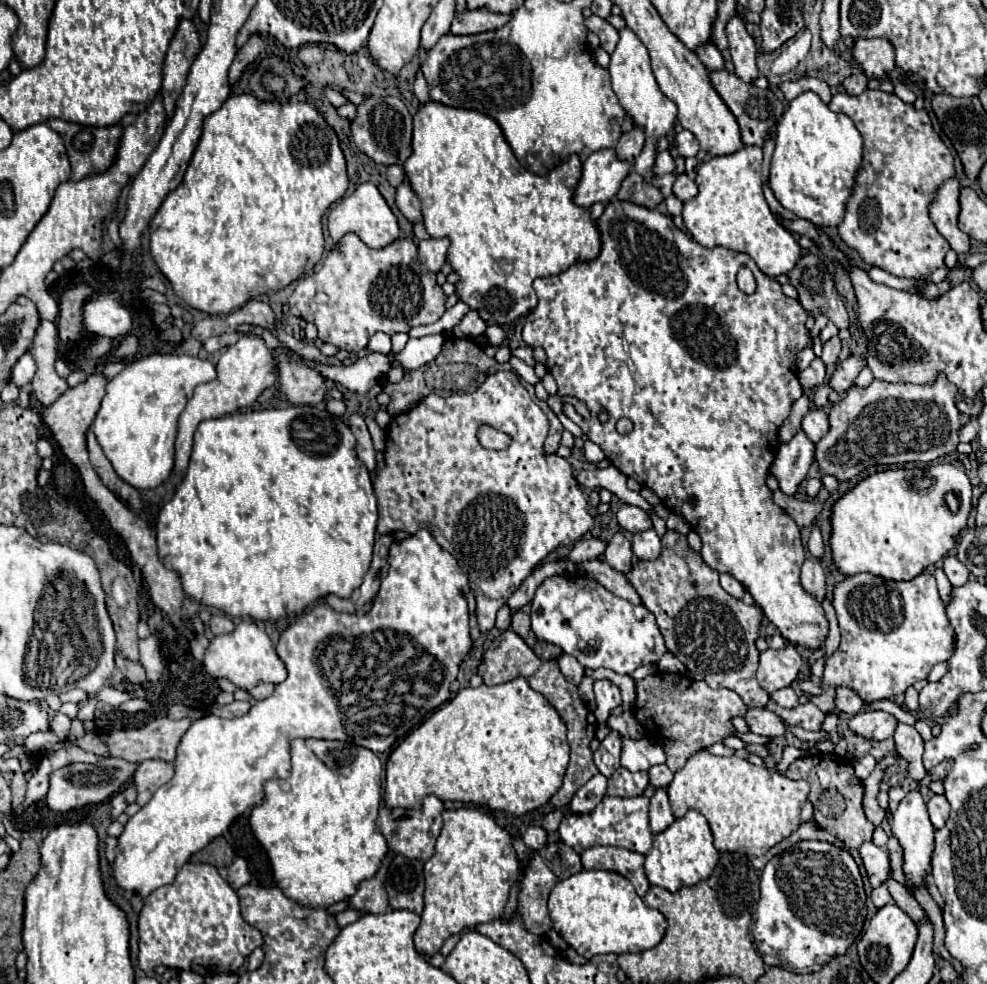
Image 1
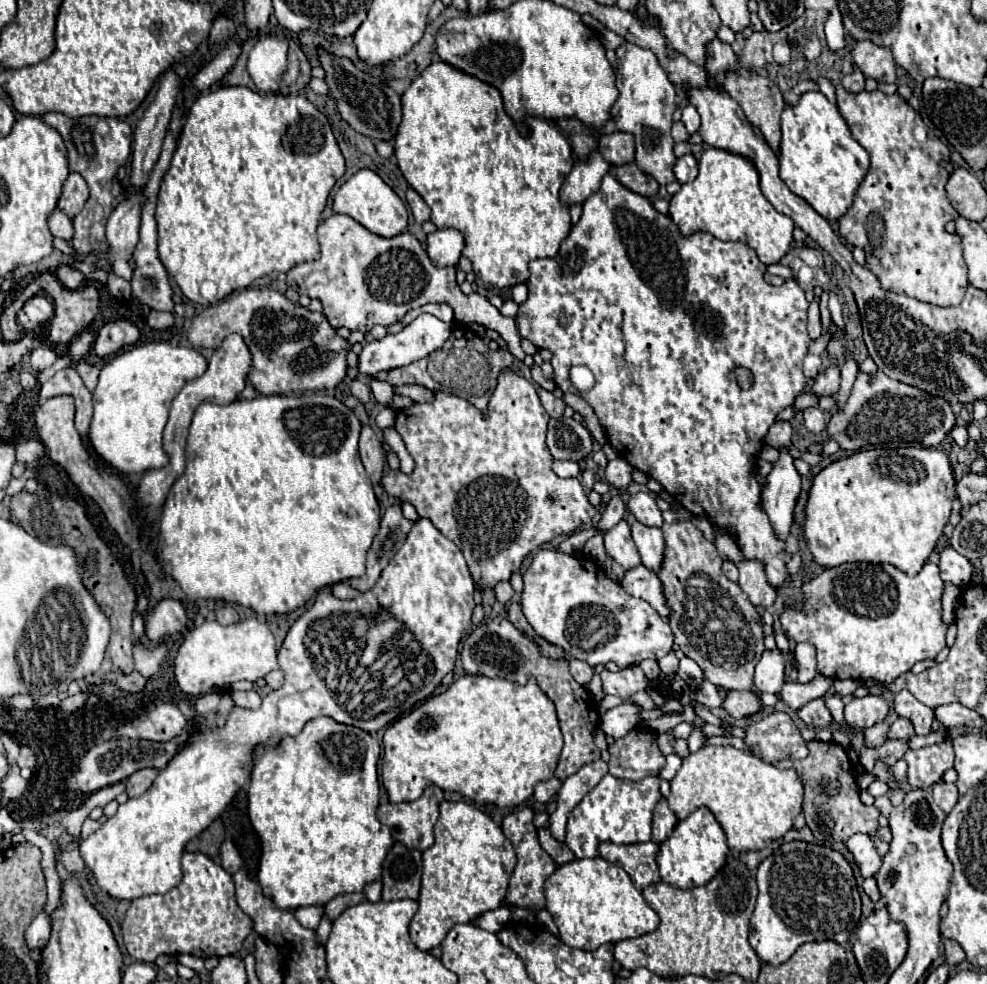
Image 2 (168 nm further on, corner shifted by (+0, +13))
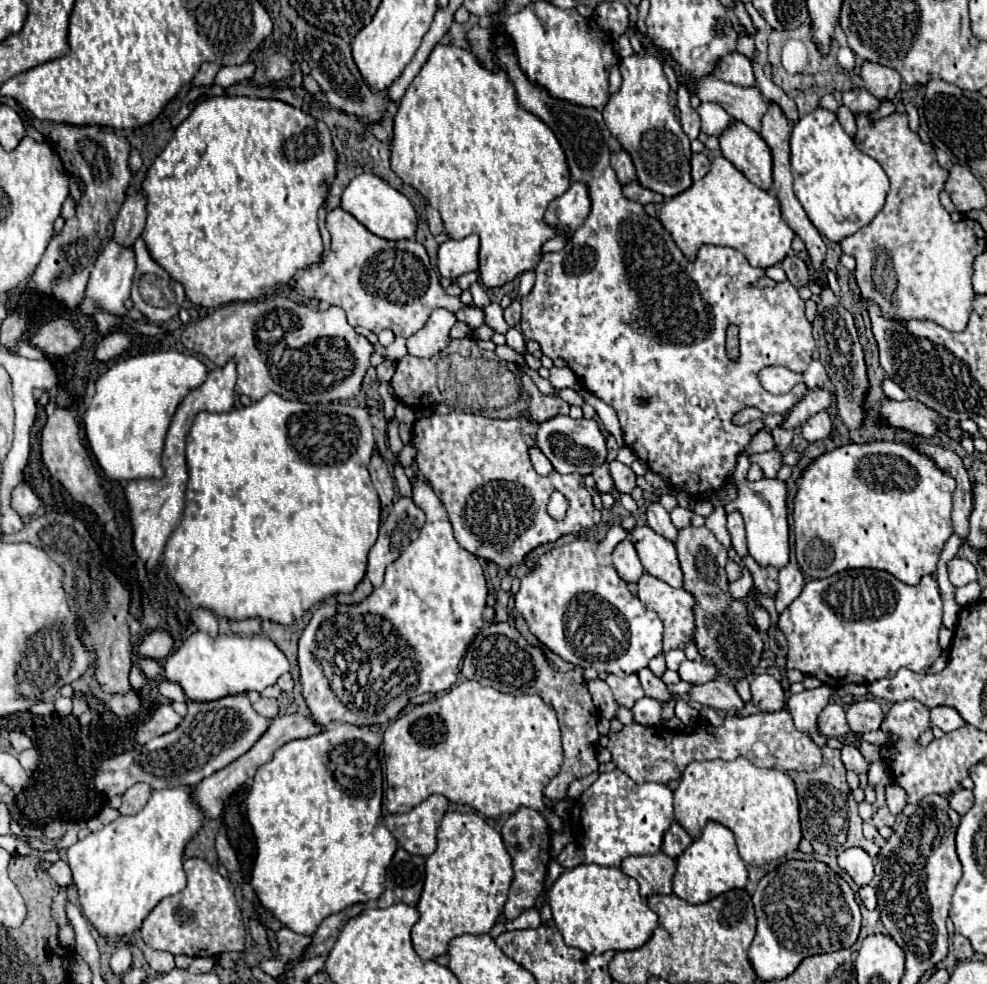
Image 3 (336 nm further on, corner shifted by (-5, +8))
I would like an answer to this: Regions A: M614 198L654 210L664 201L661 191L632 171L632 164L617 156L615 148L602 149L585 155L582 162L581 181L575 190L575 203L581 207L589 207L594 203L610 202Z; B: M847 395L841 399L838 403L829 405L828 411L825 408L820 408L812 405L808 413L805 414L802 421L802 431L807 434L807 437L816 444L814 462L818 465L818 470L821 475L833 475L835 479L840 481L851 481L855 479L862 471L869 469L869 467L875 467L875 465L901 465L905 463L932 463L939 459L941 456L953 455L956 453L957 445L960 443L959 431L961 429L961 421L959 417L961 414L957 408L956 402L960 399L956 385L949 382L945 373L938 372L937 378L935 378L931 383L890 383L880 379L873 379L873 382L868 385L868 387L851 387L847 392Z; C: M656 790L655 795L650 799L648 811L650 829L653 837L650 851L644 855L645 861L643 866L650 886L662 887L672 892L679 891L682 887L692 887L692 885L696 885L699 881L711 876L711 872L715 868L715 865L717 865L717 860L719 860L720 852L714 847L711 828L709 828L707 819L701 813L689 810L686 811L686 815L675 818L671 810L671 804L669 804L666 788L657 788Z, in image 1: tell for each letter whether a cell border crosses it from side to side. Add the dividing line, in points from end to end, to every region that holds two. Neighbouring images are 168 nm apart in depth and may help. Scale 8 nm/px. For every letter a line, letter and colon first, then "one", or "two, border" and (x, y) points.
A: two, border (631, 169), (620, 183), (616, 197)
B: two, border (828, 411), (828, 430), (816, 444)
C: two, border (676, 818), (660, 831), (653, 833)

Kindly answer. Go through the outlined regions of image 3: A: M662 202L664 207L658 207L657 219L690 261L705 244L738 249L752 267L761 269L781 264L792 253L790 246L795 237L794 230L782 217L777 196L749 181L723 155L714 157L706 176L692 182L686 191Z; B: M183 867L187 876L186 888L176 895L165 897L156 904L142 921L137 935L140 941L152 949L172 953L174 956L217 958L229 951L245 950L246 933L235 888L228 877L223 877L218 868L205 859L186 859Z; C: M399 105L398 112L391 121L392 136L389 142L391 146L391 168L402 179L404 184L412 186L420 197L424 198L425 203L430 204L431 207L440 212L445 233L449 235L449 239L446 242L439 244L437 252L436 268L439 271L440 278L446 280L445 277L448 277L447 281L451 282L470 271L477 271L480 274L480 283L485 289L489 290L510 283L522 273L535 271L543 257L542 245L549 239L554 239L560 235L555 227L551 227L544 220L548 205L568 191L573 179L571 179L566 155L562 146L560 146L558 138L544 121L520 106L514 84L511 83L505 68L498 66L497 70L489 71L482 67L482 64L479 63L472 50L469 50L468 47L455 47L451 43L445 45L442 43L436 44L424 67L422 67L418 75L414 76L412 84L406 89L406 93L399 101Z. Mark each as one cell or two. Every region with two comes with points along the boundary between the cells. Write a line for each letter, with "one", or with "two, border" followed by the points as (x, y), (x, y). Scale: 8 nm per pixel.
A: one
B: one
C: two, border (449, 238), (458, 239), (467, 234), (474, 234), (478, 238), (477, 270)

